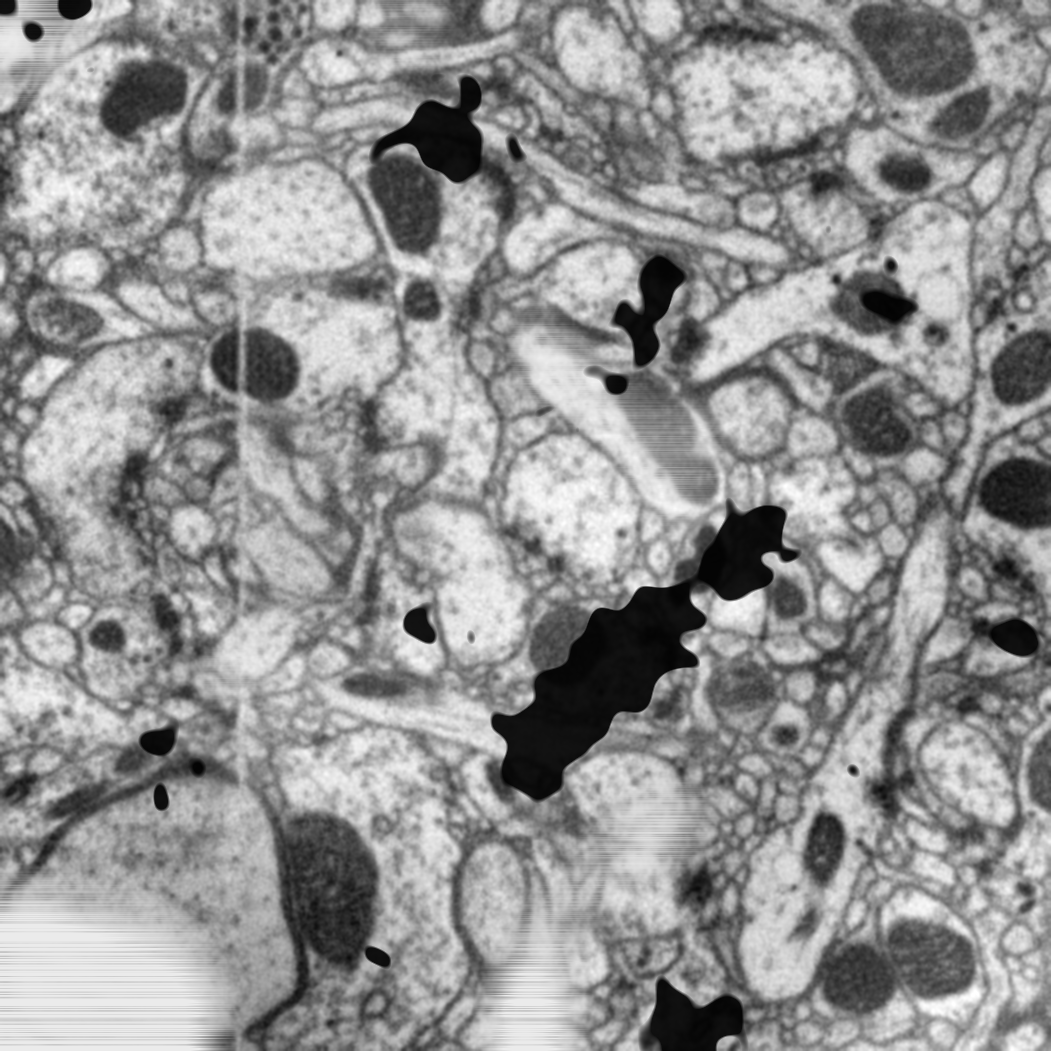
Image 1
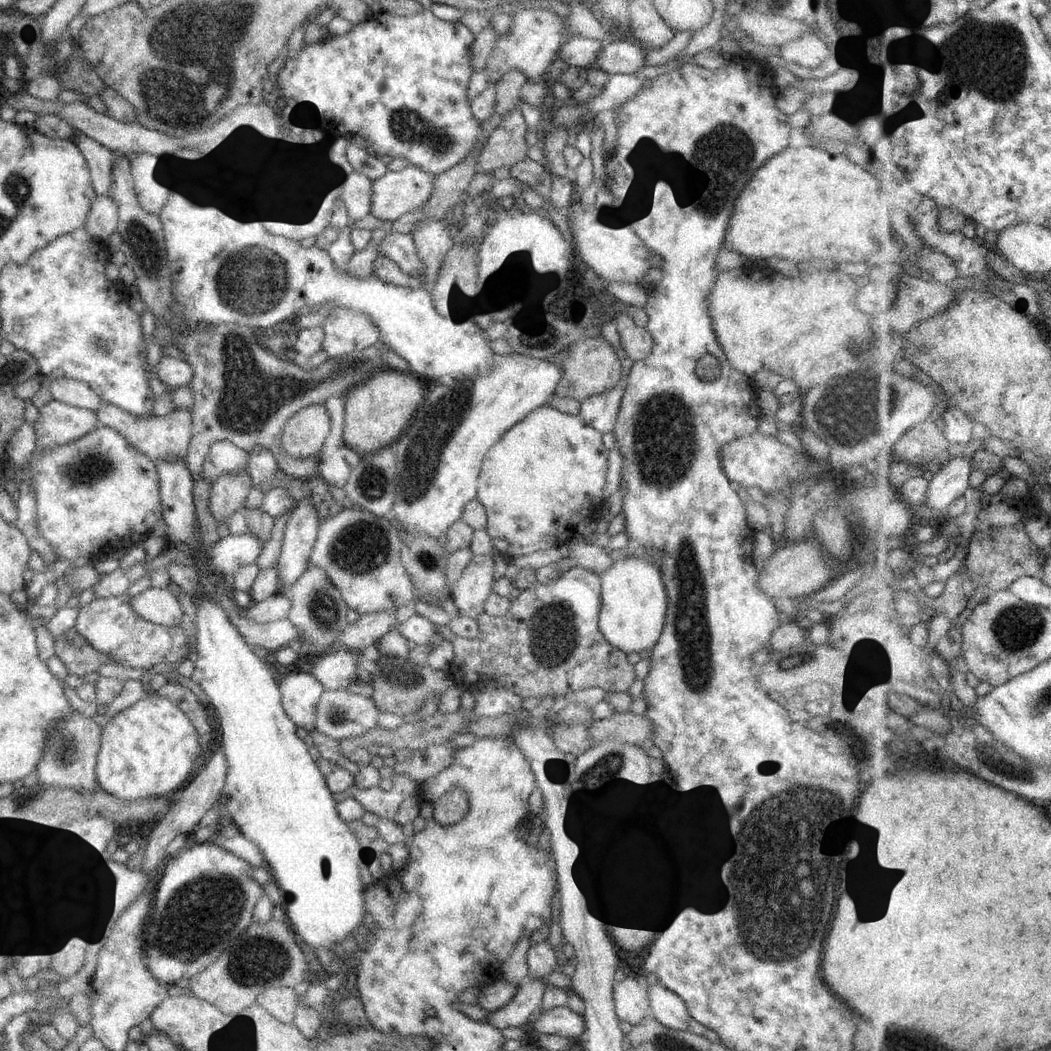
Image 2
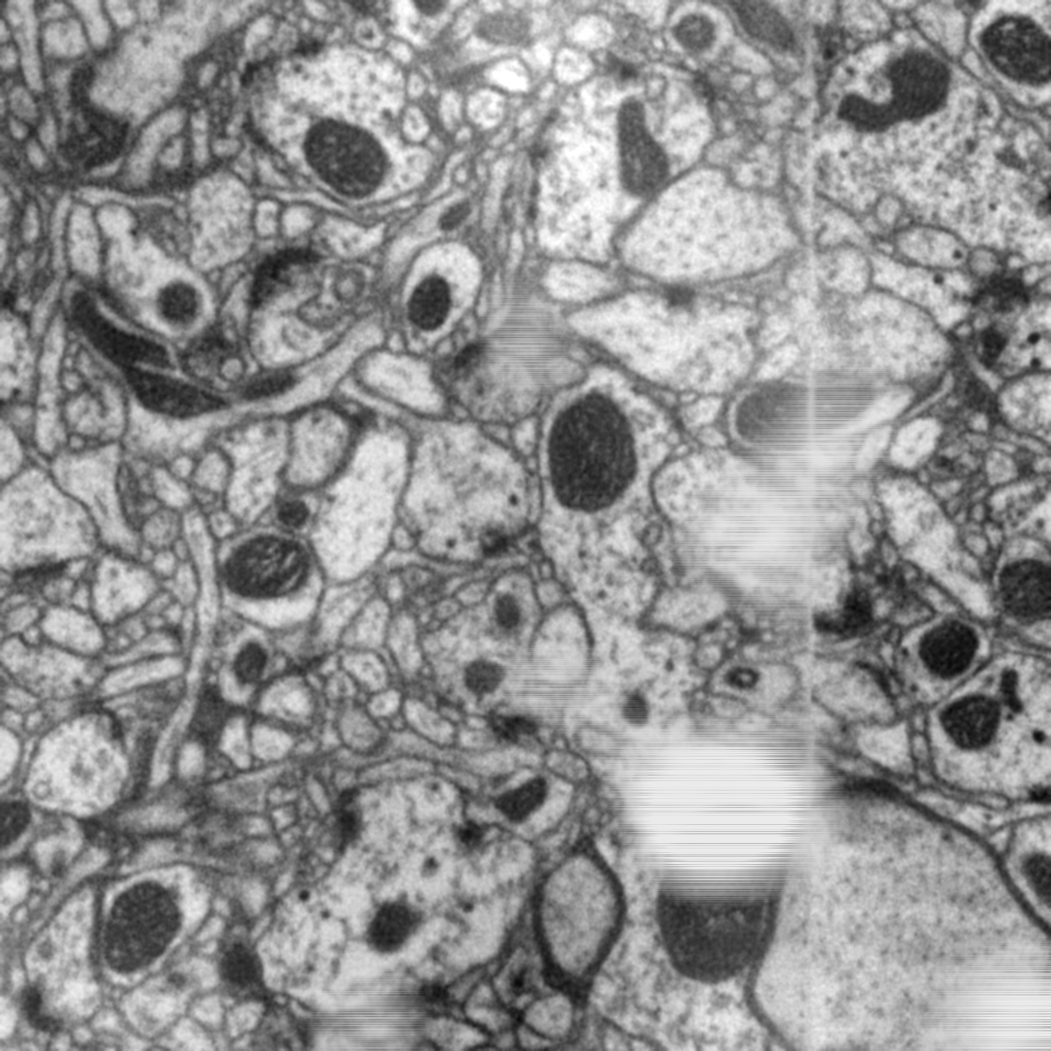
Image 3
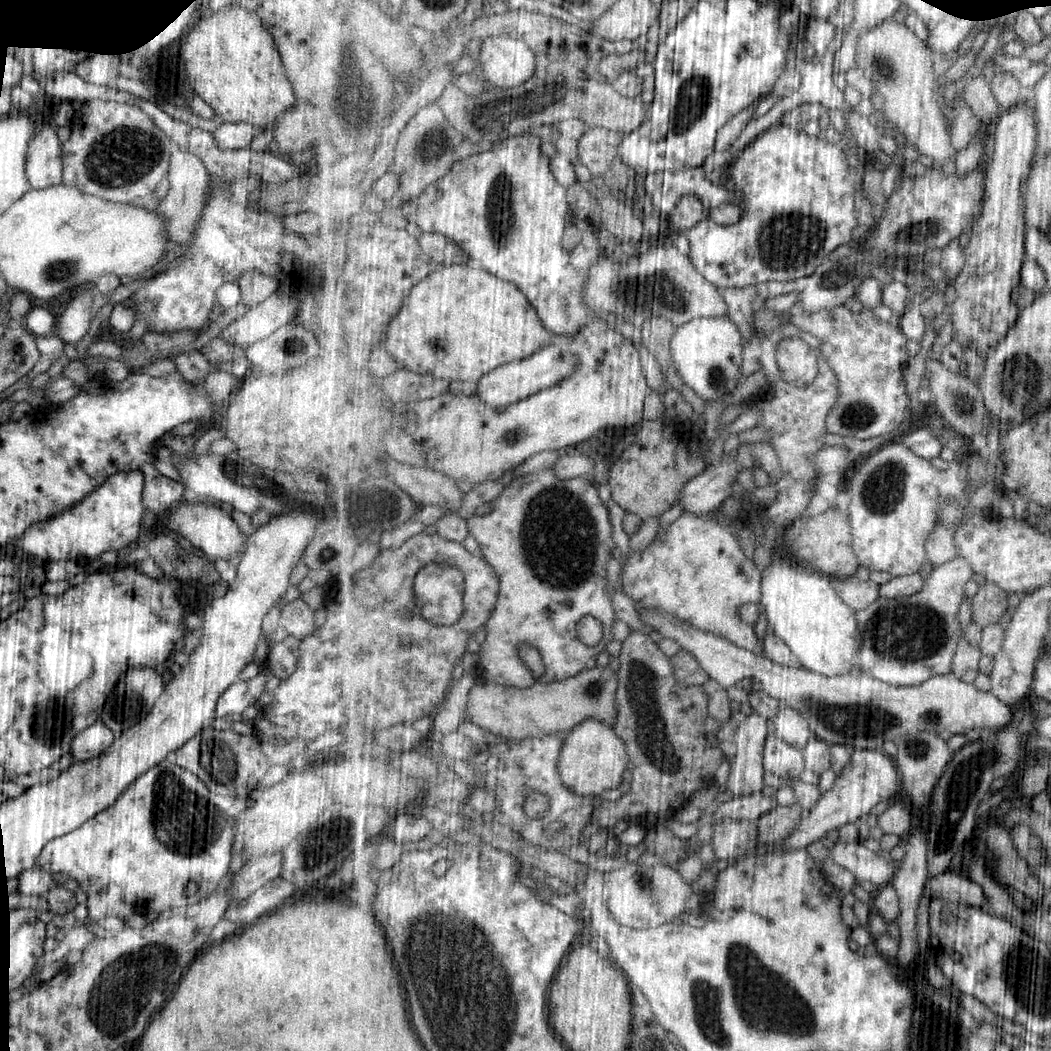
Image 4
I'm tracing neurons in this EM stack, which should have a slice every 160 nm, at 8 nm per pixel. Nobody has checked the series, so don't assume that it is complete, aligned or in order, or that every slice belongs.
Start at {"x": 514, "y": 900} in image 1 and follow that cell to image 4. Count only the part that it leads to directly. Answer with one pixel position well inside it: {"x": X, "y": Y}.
{"x": 590, "y": 1008}

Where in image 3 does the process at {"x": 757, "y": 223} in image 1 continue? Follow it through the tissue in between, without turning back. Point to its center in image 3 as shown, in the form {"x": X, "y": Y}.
{"x": 264, "y": 215}

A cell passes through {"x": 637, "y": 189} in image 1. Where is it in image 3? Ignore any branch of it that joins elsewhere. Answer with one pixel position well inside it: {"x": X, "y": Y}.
{"x": 295, "y": 220}

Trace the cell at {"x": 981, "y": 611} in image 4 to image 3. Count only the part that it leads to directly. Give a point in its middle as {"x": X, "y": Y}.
{"x": 159, "y": 529}

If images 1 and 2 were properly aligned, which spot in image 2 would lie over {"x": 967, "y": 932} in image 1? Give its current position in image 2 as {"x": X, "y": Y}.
{"x": 152, "y": 907}

